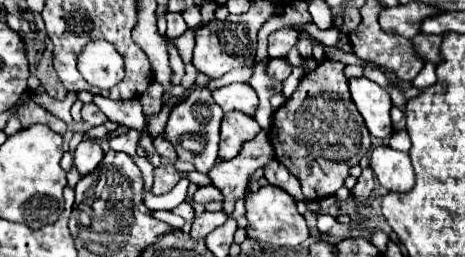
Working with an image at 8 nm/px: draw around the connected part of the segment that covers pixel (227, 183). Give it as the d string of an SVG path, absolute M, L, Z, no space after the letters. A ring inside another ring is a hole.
M260 132L256 138L244 144L242 152L226 162L216 162L216 166L208 172L212 186L216 186L224 196L224 210L230 216L236 200L246 196L246 188L254 170L266 166L274 160L268 132Z

